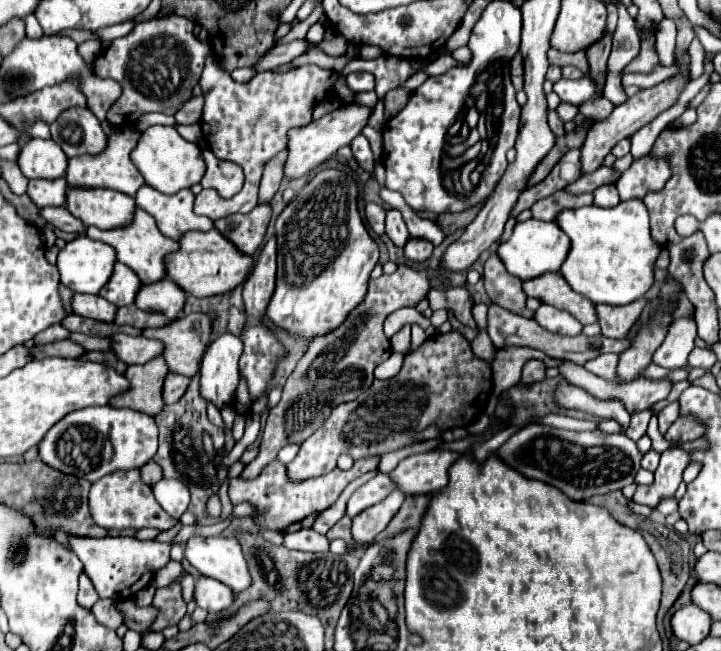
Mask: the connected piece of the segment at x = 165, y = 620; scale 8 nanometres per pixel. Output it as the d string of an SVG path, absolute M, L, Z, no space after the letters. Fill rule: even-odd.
M170 583L168 587L158 589L152 607L158 609L158 617L152 621L150 631L162 631L168 625L178 625L180 619L186 615L186 603L182 601L180 585Z

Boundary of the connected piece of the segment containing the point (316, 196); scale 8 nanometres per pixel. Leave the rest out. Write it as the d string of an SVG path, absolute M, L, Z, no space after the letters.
M322 169L316 177L294 197L294 201L276 219L276 239L278 239L278 273L276 289L266 307L266 317L274 327L284 329L292 337L314 339L328 335L344 323L346 315L362 303L370 279L370 271L378 263L378 245L370 237L358 207L356 207L358 187L348 171L342 169Z

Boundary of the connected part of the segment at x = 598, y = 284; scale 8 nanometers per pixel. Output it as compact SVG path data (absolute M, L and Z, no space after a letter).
M622 201L612 209L602 209L594 205L586 205L580 209L564 209L554 219L562 231L570 239L570 251L560 267L560 275L566 279L566 283L580 295L588 297L592 303L608 303L608 305L628 305L650 289L654 281L654 261L660 253L660 245L650 237L650 225L648 225L648 211L642 201Z

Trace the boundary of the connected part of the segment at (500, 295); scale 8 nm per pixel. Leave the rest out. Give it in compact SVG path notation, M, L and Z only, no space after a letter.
M492 253L488 261L484 263L482 279L484 279L484 287L492 303L506 307L508 311L518 313L522 317L528 317L528 319L534 317L534 311L526 307L526 295L522 291L522 281L504 269L496 253Z

